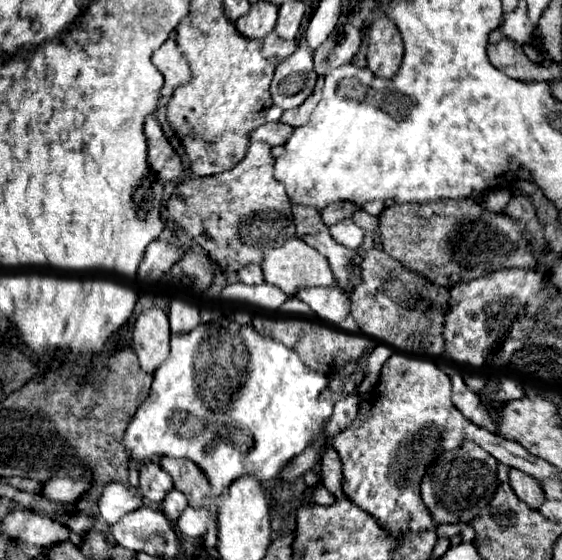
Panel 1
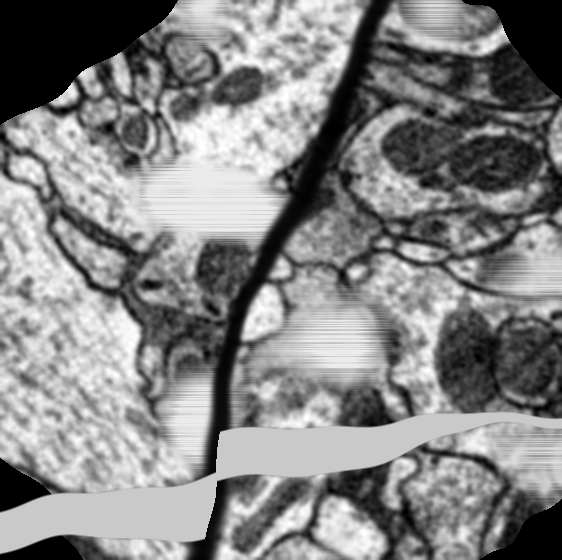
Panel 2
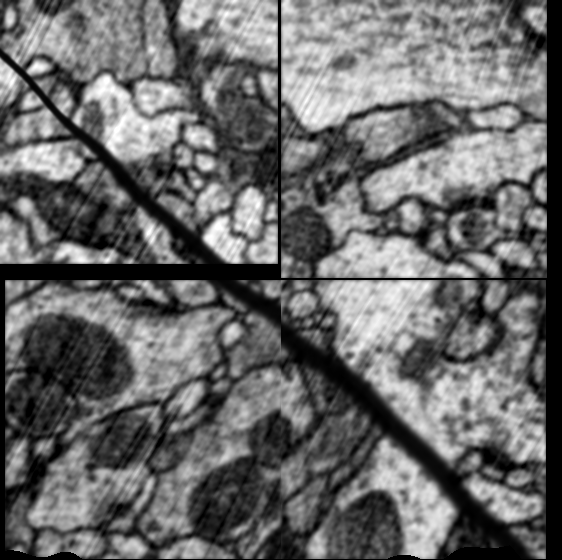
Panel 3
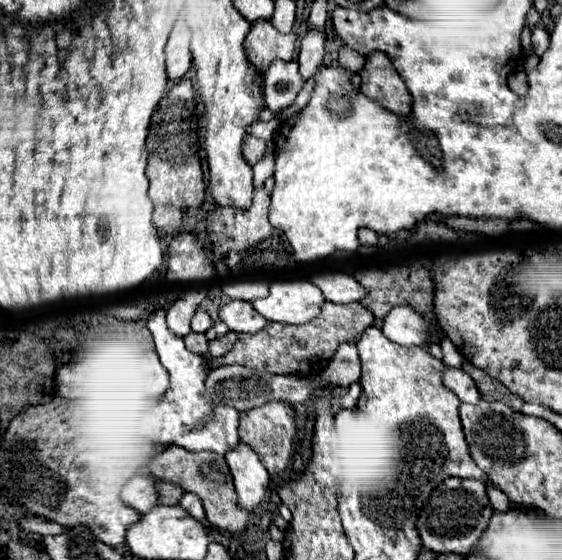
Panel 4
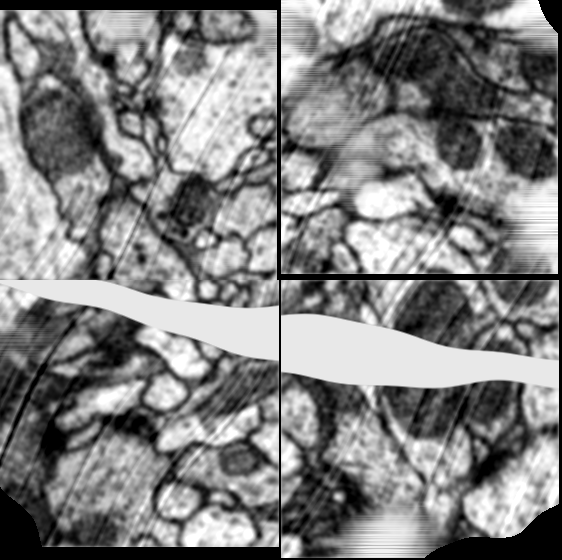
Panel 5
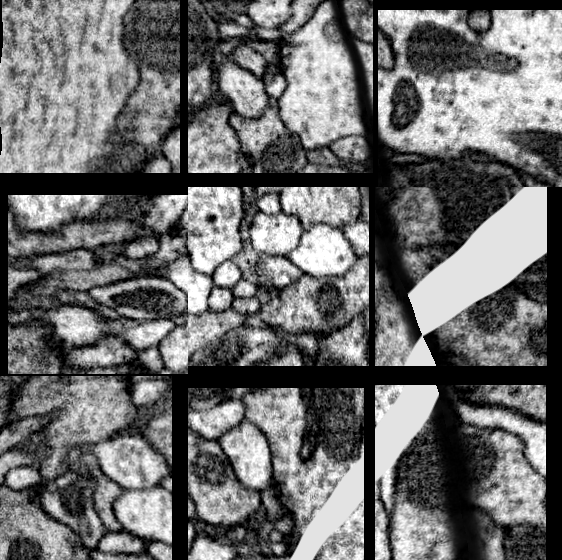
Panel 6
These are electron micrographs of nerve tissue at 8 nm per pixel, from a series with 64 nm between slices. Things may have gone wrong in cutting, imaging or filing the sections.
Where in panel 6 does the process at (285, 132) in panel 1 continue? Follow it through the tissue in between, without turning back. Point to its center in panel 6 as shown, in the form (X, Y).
(247, 59)

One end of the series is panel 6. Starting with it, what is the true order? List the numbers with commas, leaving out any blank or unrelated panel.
6, 5, 4, 3, 2, 1

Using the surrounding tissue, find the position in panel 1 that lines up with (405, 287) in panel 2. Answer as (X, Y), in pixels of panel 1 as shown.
(414, 376)

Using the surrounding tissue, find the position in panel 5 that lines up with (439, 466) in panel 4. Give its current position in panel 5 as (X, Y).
(467, 325)

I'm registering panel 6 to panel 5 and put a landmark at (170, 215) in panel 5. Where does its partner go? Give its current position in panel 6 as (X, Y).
(255, 157)

